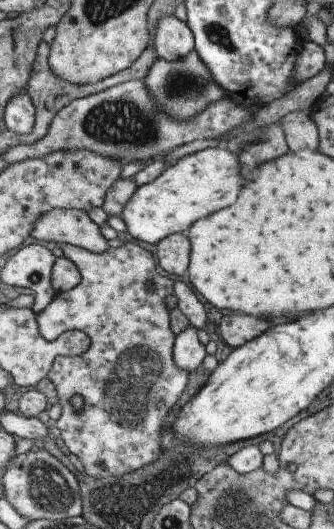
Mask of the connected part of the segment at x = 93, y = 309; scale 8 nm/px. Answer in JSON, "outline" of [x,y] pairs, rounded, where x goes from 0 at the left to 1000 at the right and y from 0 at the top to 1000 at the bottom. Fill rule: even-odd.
{"outline":[[[162,457],[186,473],[240,522],[240,533],[213,548],[162,556],[156,567],[108,590],[114,631],[135,647],[204,624],[237,624],[269,641],[263,662],[240,673],[168,673],[141,716],[168,735],[174,764],[186,773],[165,809],[198,851],[246,875],[249,892],[275,904],[371,900],[473,862],[473,832],[485,820],[485,786],[521,767],[563,720],[563,703],[521,692],[515,658],[521,631],[506,620],[506,586],[491,563],[515,554],[515,529],[467,514],[455,480],[395,457],[323,469],[305,480],[275,480],[251,469]],[[449,529],[455,544],[437,548],[431,531]]]}

